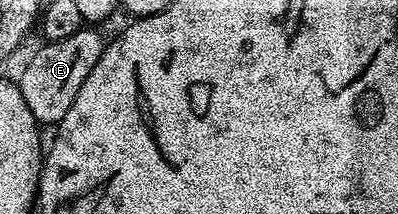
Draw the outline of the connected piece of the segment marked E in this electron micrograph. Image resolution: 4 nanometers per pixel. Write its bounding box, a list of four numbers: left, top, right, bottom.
[16,29,104,125]

